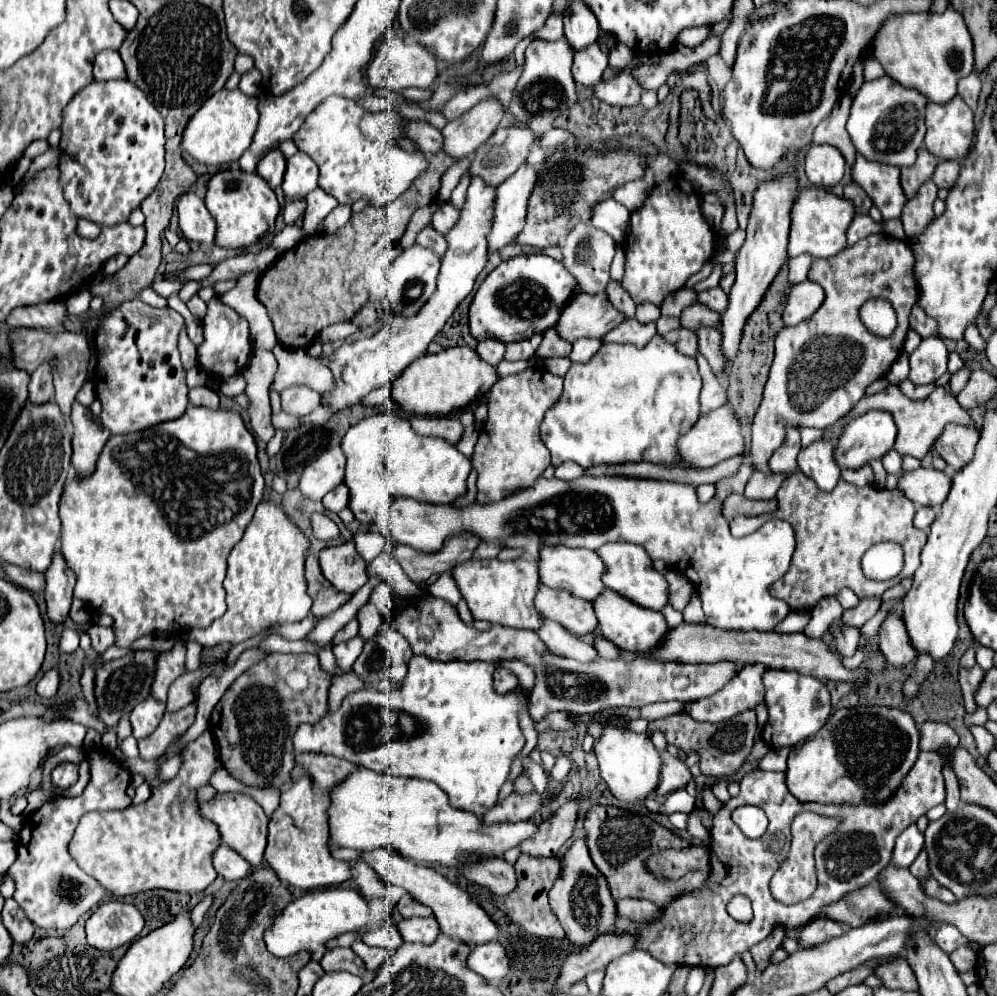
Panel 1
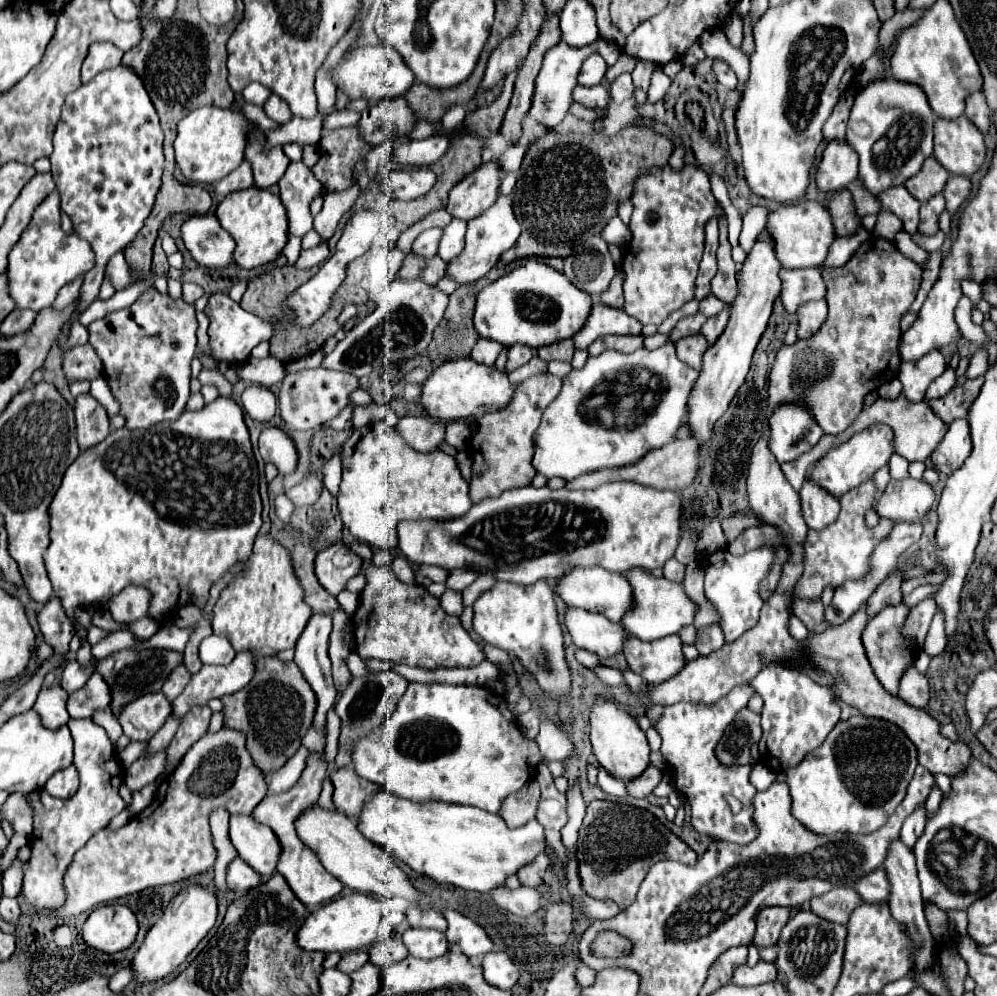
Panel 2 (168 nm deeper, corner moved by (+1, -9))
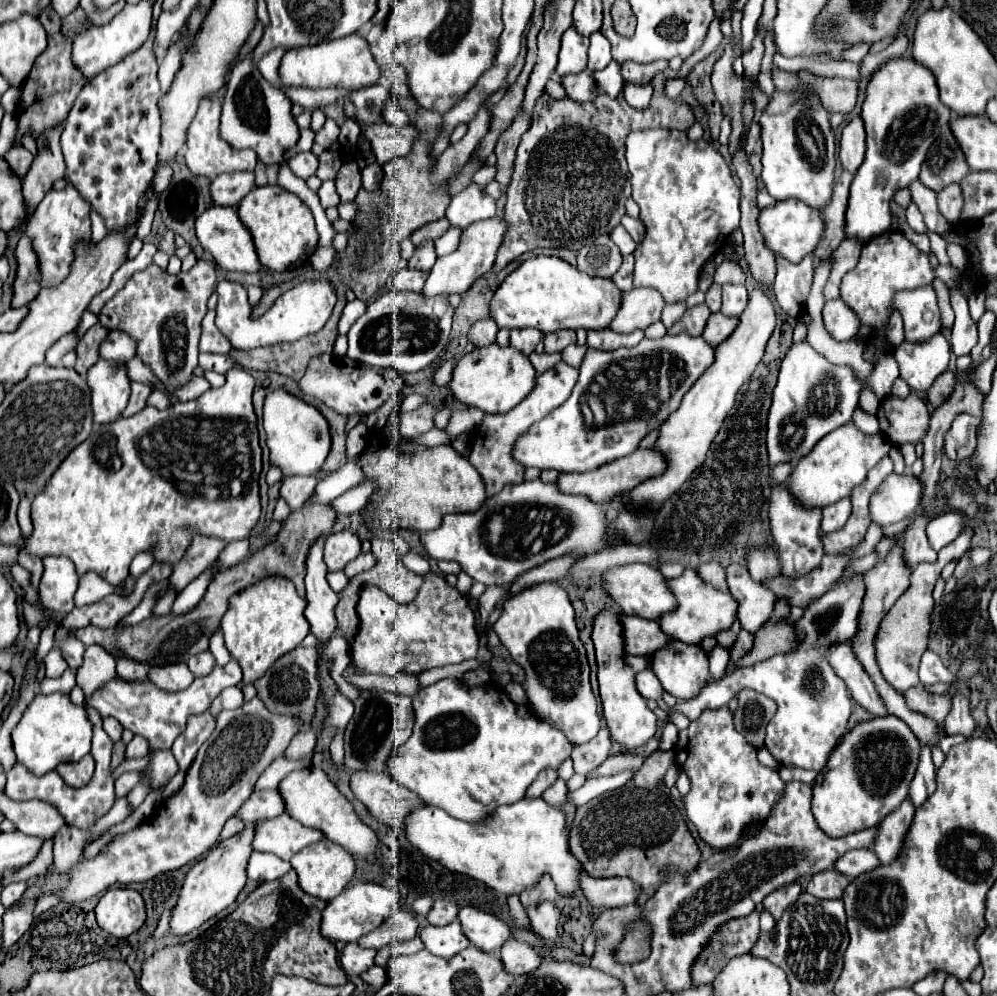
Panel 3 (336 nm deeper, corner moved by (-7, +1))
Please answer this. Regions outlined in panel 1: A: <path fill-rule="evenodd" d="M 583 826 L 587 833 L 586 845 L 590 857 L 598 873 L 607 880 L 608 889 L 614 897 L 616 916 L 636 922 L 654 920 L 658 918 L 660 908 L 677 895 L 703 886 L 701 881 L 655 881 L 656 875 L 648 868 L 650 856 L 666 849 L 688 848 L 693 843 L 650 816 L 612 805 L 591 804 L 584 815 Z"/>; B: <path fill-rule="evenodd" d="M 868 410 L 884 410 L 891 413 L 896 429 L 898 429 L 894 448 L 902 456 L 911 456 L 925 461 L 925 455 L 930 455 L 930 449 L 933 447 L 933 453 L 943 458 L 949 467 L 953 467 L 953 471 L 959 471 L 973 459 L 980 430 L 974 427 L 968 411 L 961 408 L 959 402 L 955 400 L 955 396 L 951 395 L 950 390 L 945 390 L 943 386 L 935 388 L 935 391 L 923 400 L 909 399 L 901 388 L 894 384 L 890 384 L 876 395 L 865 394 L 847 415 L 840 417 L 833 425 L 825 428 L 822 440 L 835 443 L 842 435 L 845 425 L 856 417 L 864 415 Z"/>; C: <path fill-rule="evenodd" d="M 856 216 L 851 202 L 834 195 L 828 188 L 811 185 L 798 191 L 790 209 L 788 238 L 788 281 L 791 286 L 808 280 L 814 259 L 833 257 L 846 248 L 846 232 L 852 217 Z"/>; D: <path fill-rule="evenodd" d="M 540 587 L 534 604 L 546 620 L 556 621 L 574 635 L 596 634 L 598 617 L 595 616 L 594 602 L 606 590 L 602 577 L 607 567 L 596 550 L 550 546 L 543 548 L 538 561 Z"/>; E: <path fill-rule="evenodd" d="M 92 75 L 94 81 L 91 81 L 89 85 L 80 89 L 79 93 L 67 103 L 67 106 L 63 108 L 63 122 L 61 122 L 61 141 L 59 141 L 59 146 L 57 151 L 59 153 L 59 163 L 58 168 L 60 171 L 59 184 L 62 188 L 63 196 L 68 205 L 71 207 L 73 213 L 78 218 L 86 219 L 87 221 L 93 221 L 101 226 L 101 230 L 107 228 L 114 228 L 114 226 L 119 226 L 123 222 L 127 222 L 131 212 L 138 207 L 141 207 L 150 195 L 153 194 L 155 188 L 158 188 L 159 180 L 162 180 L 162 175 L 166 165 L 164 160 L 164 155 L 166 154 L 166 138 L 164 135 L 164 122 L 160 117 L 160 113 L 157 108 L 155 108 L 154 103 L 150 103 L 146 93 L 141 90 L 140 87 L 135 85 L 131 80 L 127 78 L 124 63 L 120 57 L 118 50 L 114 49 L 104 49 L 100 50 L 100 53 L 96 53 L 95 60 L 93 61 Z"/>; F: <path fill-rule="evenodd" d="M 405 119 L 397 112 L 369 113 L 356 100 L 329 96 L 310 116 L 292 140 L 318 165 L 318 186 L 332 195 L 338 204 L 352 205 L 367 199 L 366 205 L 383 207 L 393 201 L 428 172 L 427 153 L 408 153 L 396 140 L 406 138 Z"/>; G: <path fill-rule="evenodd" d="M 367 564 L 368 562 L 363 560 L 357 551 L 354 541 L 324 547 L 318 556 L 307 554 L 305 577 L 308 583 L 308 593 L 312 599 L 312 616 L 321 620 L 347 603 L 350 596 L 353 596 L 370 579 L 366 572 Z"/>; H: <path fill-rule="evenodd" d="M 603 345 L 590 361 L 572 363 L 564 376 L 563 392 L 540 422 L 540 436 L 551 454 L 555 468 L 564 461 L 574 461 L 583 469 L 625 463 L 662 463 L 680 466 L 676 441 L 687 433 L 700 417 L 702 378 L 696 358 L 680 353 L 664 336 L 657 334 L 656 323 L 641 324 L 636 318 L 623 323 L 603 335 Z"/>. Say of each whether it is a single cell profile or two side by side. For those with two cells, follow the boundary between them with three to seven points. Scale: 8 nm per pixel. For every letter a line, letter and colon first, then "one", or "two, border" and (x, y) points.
A: two, border (615, 900), (624, 897), (646, 898), (659, 908)
B: two, border (973, 426), (950, 422), (936, 437), (932, 446)
C: two, border (789, 258), (802, 253), (810, 254), (814, 258)
D: two, border (540, 584), (570, 592), (592, 603)
E: two, border (126, 78), (110, 79), (94, 79)
F: one
G: two, border (318, 556), (321, 573), (335, 588), (350, 595)
H: two, border (656, 334), (640, 348), (628, 342), (607, 342), (603, 344)

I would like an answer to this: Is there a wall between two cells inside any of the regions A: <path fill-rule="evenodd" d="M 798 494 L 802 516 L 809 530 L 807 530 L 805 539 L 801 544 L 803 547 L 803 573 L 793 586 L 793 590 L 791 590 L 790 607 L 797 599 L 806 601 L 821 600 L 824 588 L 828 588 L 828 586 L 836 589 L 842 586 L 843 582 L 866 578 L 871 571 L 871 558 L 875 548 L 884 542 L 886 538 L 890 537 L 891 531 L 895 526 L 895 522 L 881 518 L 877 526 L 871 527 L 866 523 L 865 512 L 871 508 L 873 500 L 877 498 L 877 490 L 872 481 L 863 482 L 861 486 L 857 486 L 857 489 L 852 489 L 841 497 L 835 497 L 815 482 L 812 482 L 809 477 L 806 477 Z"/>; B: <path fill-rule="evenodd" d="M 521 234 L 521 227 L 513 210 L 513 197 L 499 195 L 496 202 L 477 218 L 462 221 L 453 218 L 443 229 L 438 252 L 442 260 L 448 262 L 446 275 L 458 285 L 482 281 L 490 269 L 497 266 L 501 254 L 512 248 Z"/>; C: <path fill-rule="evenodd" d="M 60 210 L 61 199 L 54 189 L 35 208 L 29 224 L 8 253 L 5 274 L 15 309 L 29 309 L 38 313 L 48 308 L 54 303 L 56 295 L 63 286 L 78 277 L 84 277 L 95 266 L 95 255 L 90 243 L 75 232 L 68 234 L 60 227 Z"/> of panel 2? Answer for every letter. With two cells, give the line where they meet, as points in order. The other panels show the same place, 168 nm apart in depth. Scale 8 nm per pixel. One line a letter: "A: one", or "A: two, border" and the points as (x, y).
A: two, border (839, 497), (838, 503), (840, 507), (836, 519), (823, 528), (809, 529)
B: two, border (467, 221), (464, 247), (449, 263)
C: one

